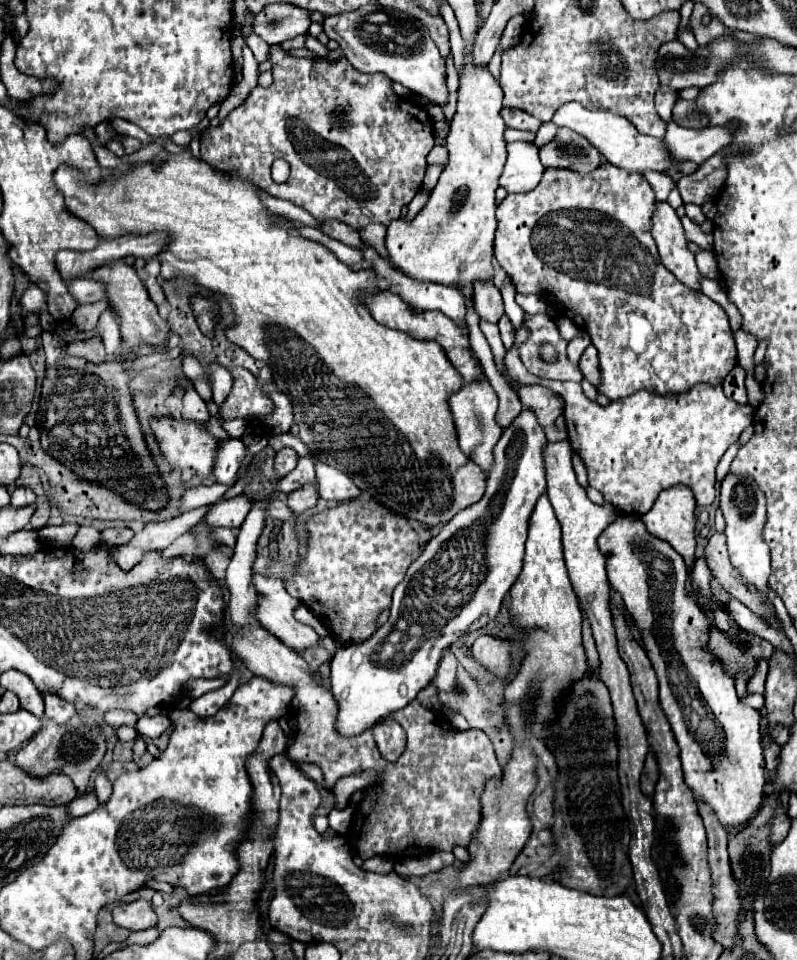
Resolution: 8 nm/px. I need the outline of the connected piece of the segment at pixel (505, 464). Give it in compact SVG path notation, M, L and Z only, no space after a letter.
M523 410L519 412L519 416L507 426L503 428L503 434L495 446L495 466L491 468L491 474L487 476L487 490L483 494L483 498L471 506L467 506L465 510L461 510L459 514L455 514L425 546L425 550L421 552L421 556L409 566L405 580L395 588L393 592L393 604L391 604L391 614L389 620L363 644L345 644L341 646L339 654L335 654L335 658L331 660L331 692L335 696L335 700L339 702L339 718L337 718L337 730L341 734L347 736L355 736L361 734L363 730L367 730L369 726L373 726L381 716L387 716L403 706L407 706L421 688L425 688L435 672L437 672L437 664L439 664L439 656L445 648L451 646L451 642L457 642L461 638L461 634L471 632L471 630L479 630L483 628L489 620L493 620L501 608L501 602L505 598L505 594L509 592L509 588L513 586L515 578L519 576L521 564L523 564L523 548L525 548L525 540L527 540L527 518L531 516L531 506L535 506L535 498L539 498L539 492L545 492L547 480L545 480L545 458L543 458L543 450L547 446L547 436L545 436L545 428L539 424L537 414L533 410Z

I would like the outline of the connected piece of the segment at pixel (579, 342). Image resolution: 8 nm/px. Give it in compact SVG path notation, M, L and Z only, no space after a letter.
M579 334L577 338L573 338L571 342L569 342L569 346L567 346L567 356L569 356L569 360L571 360L571 364L579 364L579 358L581 358L581 354L583 354L583 350L587 348L591 344L591 340L585 336L585 334Z

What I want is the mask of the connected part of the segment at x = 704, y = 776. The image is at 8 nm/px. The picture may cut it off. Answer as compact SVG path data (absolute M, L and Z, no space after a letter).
M623 516L619 522L613 522L599 536L599 550L607 554L607 576L611 588L615 588L631 618L641 630L645 650L659 678L659 700L663 712L667 714L673 734L681 750L681 764L687 788L693 792L697 802L707 804L719 818L721 826L739 828L747 824L759 810L763 802L765 778L765 758L761 748L759 734L759 712L755 708L743 706L735 694L735 680L725 674L717 658L707 652L707 628L709 622L699 606L687 596L687 564L681 554L671 550L667 542L651 538L645 532L643 522L637 516Z

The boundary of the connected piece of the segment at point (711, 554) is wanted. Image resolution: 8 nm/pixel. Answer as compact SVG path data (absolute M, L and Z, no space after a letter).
M713 534L707 542L707 546L703 548L703 558L707 560L707 566L713 574L713 578L729 592L733 594L739 602L743 602L753 614L763 616L767 612L773 612L771 606L763 606L763 602L759 602L759 594L755 594L755 590L751 590L751 586L747 586L743 582L743 578L739 578L739 574L735 574L735 568L731 566L729 558L727 558L727 546L725 546L725 538L723 534Z

